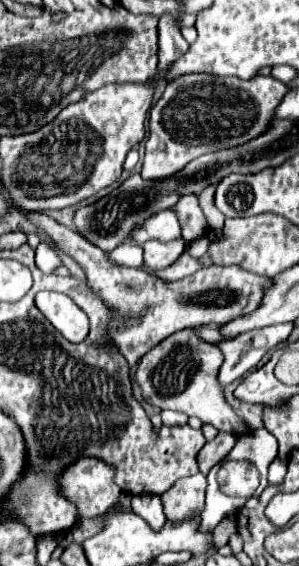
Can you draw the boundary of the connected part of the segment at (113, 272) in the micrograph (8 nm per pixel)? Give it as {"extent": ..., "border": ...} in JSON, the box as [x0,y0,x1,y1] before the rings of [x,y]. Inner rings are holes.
{"extent":[25,211,269,369],"border":[[[31,211],[25,213],[25,217],[49,237],[49,241],[55,245],[57,251],[67,253],[81,265],[87,277],[87,287],[99,299],[117,301],[117,315],[125,315],[127,321],[121,327],[109,329],[107,343],[125,357],[131,369],[149,349],[153,349],[157,343],[161,343],[175,331],[209,323],[221,325],[239,315],[251,313],[261,303],[263,287],[267,287],[269,281],[267,277],[259,277],[241,267],[205,267],[199,269],[195,275],[189,275],[187,279],[179,279],[173,283],[155,279],[139,269],[127,269],[109,263],[107,253],[103,253],[99,247],[83,239],[73,229],[57,223],[53,217],[47,217],[45,213]],[[125,293],[129,293],[129,301],[123,301]]]}

